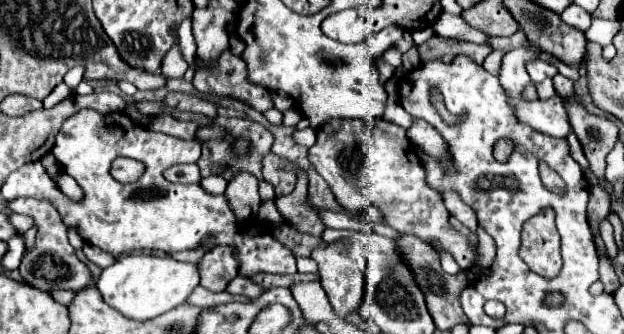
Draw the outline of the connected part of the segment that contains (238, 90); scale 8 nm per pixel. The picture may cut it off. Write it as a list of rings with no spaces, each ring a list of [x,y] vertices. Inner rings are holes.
[[[224,50],[208,70],[196,64],[196,74],[194,74],[194,87],[202,94],[213,94],[216,96],[230,96],[240,98],[248,102],[252,108],[258,112],[266,112],[272,108],[272,100],[268,90],[264,86],[256,86],[254,82],[248,82],[248,70],[242,58],[234,56],[232,50]]]

